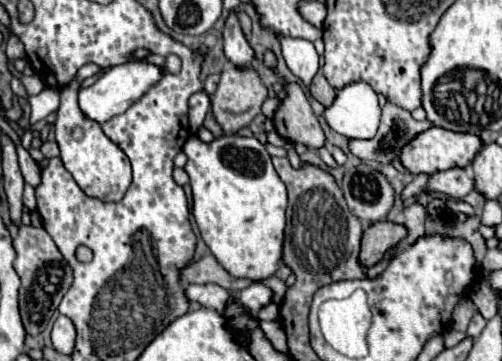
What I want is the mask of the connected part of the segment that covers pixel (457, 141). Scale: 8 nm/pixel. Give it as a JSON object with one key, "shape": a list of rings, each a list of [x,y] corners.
{"shape":[[[432,126],[426,132],[420,132],[414,140],[410,140],[406,148],[402,148],[400,162],[412,174],[434,174],[440,170],[450,170],[454,166],[464,168],[480,152],[480,146],[482,146],[482,140],[476,134],[460,134],[460,132],[450,132],[450,130]]]}

